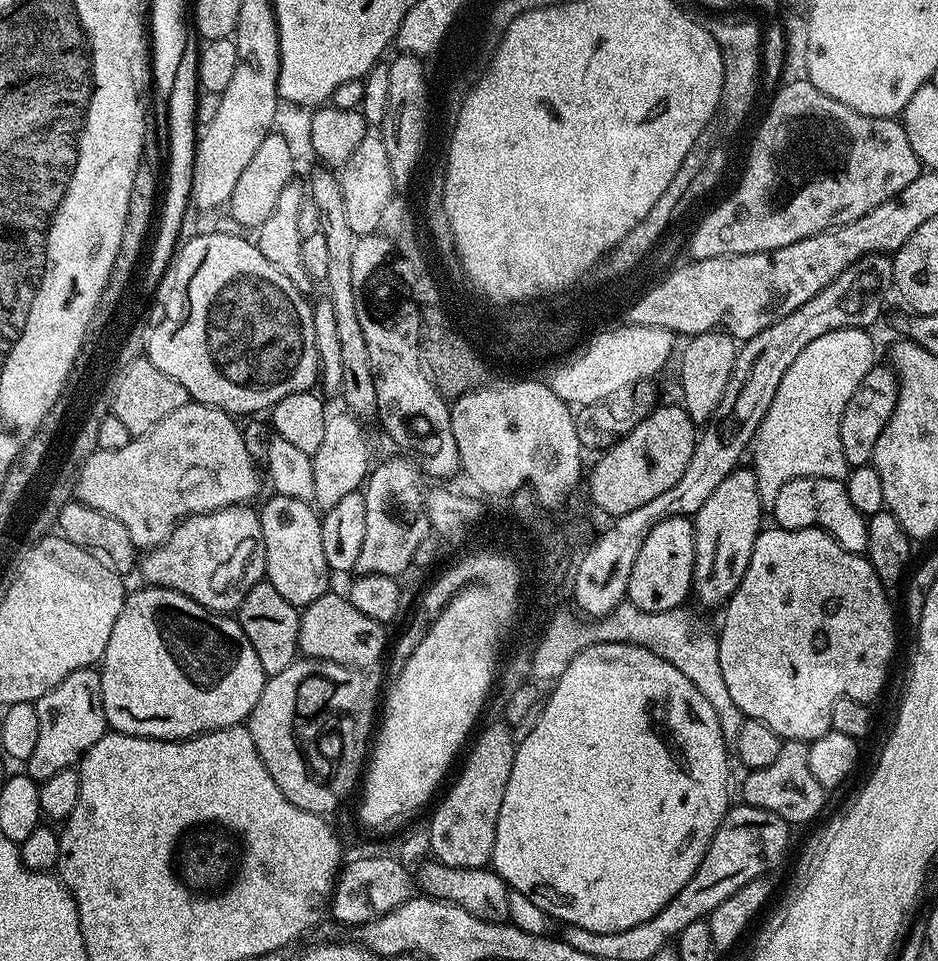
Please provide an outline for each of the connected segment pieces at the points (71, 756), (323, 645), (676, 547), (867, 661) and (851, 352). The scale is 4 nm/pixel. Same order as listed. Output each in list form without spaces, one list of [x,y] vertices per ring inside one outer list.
[[[95,667],[74,670],[70,678],[62,678],[54,690],[35,701],[35,706],[38,710],[38,743],[26,762],[26,772],[33,780],[43,782],[46,778],[54,778],[58,770],[79,765],[90,746],[104,737],[108,720],[102,706],[99,671]]]
[[[335,590],[325,592],[322,598],[310,602],[300,613],[300,629],[298,630],[299,651],[313,660],[329,660],[339,664],[349,664],[351,668],[365,670],[385,655],[385,625],[374,618],[366,618],[349,602],[347,595],[340,596]]]
[[[675,516],[674,518],[666,518],[662,522],[658,522],[658,526],[654,526],[654,530],[650,530],[646,542],[642,542],[642,550],[638,553],[638,558],[634,561],[634,570],[630,570],[630,582],[628,583],[627,603],[638,606],[638,610],[650,610],[657,612],[658,610],[674,610],[681,607],[685,603],[684,599],[689,599],[692,590],[692,575],[694,574],[694,526],[692,520],[686,516]]]
[[[775,526],[765,527],[756,537],[754,550],[750,554],[750,566],[738,590],[734,590],[734,594],[723,605],[724,625],[718,628],[722,678],[726,681],[730,698],[734,698],[738,710],[742,710],[745,718],[770,726],[770,730],[774,730],[774,734],[784,740],[811,742],[830,730],[830,706],[834,706],[838,698],[872,702],[888,680],[888,667],[892,664],[892,651],[896,648],[896,620],[892,617],[892,604],[884,592],[887,592],[886,585],[872,569],[867,555],[847,552],[834,537],[826,534],[821,528],[786,530]]]
[[[842,328],[814,338],[786,370],[778,392],[770,402],[770,410],[756,431],[750,449],[750,467],[756,473],[758,494],[765,505],[771,506],[778,498],[778,490],[794,478],[821,476],[844,480],[850,466],[842,454],[840,419],[846,402],[858,382],[877,363],[876,344],[871,331],[863,328]]]

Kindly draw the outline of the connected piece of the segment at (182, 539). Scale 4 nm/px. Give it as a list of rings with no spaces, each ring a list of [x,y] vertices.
[[[235,504],[229,508],[219,508],[213,512],[203,512],[197,516],[190,516],[176,525],[174,534],[165,544],[156,548],[149,548],[143,553],[138,564],[138,572],[144,575],[143,583],[157,588],[169,588],[181,592],[203,608],[212,612],[232,614],[239,609],[244,601],[244,593],[251,590],[254,585],[265,579],[266,550],[262,538],[260,513],[255,507]]]

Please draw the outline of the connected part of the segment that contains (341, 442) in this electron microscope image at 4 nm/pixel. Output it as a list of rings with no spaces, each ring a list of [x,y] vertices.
[[[333,411],[326,422],[326,430],[318,450],[311,456],[314,466],[314,501],[320,510],[333,508],[346,494],[361,491],[370,471],[368,459],[372,456],[372,448],[368,445],[368,436],[364,433],[365,425],[347,411]]]

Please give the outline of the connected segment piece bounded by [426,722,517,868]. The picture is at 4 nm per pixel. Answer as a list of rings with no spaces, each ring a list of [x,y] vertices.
[[[492,722],[488,726],[480,737],[475,737],[476,745],[474,740],[467,749],[468,761],[460,777],[453,782],[448,797],[437,806],[426,828],[431,855],[451,868],[487,868],[492,858],[498,814],[502,810],[506,782],[510,782],[517,742],[513,740],[509,725]]]

